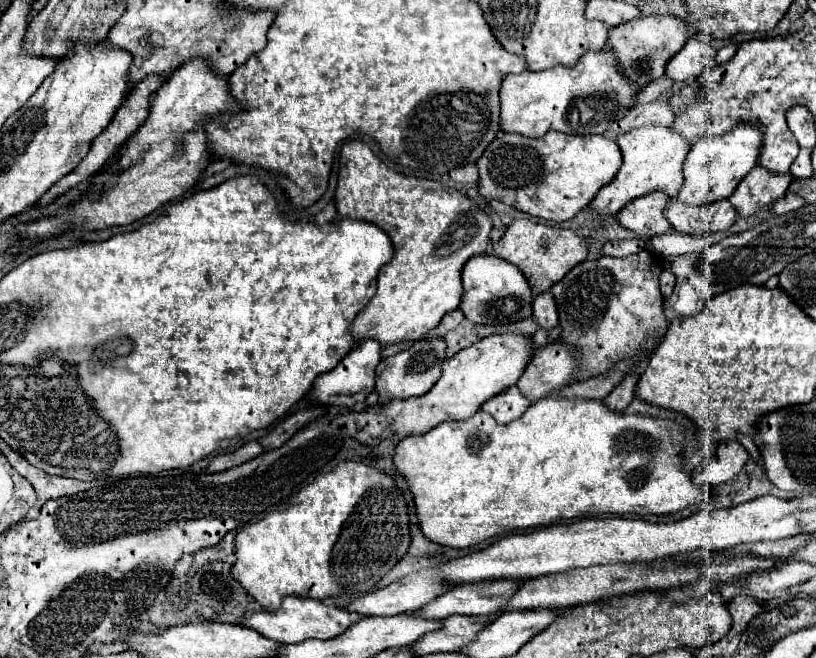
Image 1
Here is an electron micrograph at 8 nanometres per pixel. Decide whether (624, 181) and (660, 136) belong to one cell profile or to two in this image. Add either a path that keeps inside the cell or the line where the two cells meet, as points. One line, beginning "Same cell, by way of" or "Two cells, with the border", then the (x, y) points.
Same cell, by way of (646, 166)

